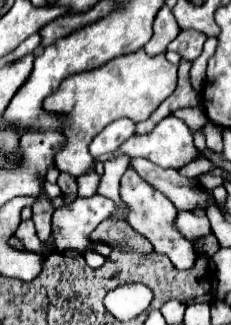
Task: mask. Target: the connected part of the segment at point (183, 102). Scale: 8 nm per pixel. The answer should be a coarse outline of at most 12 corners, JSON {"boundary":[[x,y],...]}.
{"boundary":[[180,62],[178,86],[136,134],[150,132],[178,108],[202,104],[190,84],[192,62]]}

